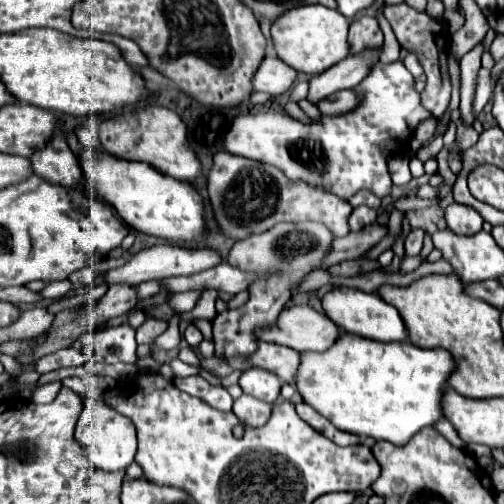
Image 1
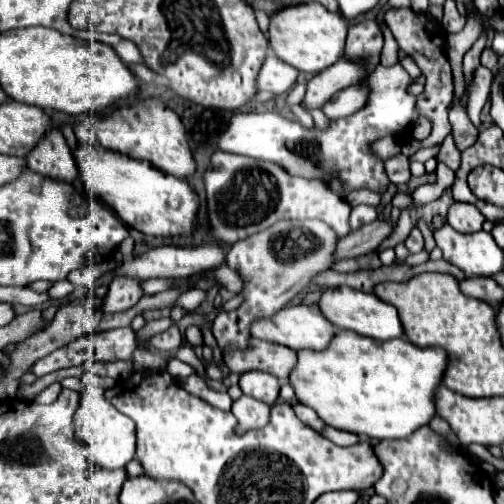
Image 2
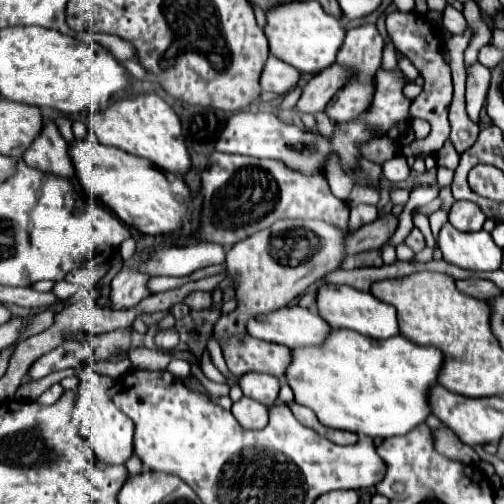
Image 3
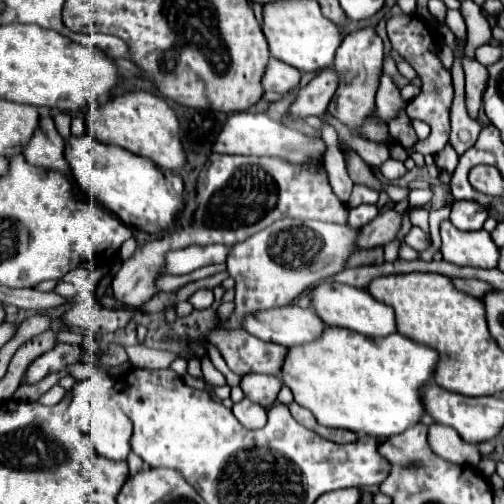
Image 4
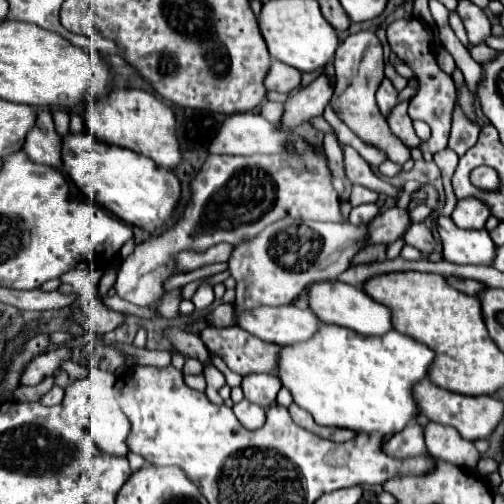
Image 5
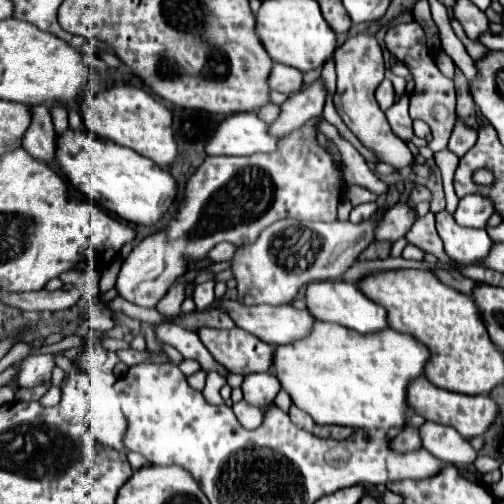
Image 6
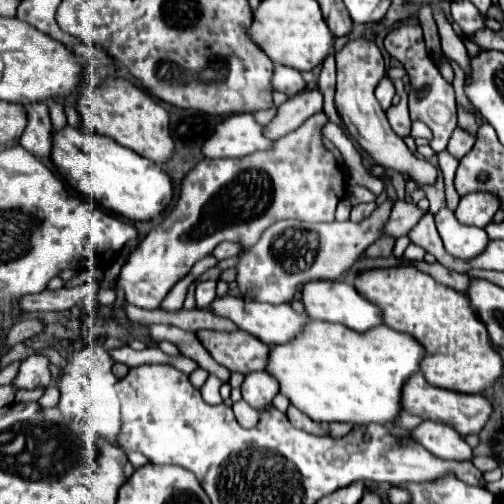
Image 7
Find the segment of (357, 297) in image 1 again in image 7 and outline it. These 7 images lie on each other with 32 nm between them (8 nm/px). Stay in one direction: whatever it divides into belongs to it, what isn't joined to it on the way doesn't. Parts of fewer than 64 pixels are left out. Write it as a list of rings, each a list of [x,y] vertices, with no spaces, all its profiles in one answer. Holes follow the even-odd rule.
[[[346,280],[308,282],[308,284],[304,284],[304,290],[302,290],[302,302],[304,302],[304,308],[306,308],[308,316],[312,316],[316,320],[324,320],[324,322],[338,322],[338,324],[342,324],[346,328],[352,328],[356,332],[366,332],[366,330],[372,330],[372,328],[384,324],[382,310],[376,304],[368,302],[354,288],[354,284],[350,284]]]

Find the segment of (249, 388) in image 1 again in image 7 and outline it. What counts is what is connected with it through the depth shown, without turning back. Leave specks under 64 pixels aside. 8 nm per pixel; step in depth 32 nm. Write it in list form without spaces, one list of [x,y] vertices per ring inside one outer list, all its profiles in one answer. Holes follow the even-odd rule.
[[[250,372],[242,382],[242,398],[258,410],[272,404],[272,398],[280,392],[278,380],[268,372]]]

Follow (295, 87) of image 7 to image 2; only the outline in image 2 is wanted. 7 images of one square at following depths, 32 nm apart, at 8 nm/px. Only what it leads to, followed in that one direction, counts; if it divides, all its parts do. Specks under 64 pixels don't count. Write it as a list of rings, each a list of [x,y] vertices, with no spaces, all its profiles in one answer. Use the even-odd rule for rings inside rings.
[[[270,54],[258,72],[256,86],[258,90],[268,90],[272,94],[284,94],[294,86],[296,78],[298,78],[296,68],[288,66],[286,62]]]

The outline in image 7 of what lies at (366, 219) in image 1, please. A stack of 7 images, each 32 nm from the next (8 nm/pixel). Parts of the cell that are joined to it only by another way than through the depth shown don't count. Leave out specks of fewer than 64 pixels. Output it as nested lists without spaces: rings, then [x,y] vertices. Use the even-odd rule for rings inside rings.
[[[370,202],[370,204],[358,204],[358,206],[352,208],[350,220],[352,220],[352,222],[360,222],[360,220],[368,218],[374,210],[376,210],[376,202]]]

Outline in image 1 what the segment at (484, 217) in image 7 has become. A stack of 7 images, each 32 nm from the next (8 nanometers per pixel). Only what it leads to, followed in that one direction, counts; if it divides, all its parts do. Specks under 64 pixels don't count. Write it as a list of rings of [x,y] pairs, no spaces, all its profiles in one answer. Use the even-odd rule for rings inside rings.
[[[456,202],[444,208],[444,218],[448,228],[458,236],[474,236],[476,232],[482,230],[482,222],[484,222],[476,210]]]

